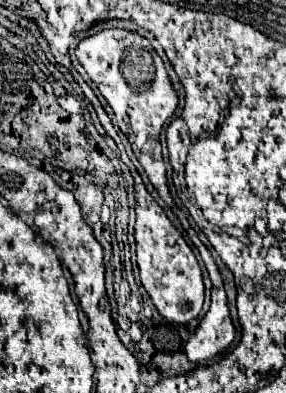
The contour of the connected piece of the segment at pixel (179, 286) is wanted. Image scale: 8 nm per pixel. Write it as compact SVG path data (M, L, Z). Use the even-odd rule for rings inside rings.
M134 175L136 183L136 263L140 269L140 281L152 299L158 313L170 323L190 323L202 311L204 303L204 283L200 265L190 249L190 245L182 239L180 231L166 217L164 209L152 199L146 191L142 177Z

